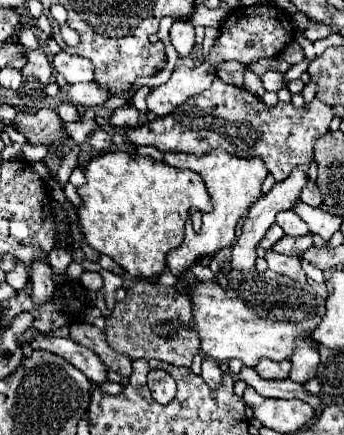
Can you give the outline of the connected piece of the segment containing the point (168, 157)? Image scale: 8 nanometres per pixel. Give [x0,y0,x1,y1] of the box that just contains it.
[165,148,269,274]

